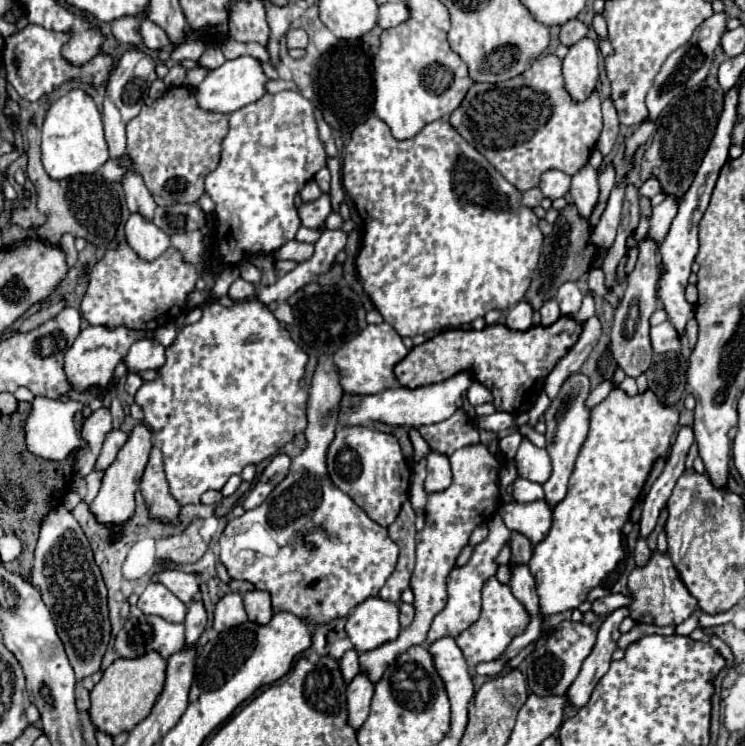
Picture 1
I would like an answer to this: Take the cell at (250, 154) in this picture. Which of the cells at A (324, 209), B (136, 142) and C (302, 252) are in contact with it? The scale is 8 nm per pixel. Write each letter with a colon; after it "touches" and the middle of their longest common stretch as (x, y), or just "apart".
A: touches (299, 217)
B: touches (220, 155)
C: touches (282, 245)

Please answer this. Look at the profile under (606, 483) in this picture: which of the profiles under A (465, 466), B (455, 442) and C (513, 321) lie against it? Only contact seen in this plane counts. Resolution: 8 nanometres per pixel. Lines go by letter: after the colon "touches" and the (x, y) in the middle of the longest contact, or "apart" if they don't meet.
A: apart
B: apart
C: apart

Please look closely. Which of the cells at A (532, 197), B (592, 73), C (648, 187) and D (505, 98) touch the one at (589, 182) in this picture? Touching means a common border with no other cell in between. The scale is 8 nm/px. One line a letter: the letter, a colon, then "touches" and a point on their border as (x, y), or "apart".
A: apart
B: apart
C: apart
D: touches (579, 170)

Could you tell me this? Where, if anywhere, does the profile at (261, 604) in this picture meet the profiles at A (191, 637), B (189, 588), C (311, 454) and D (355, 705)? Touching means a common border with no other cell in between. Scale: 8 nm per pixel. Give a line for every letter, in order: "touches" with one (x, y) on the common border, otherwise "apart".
A: apart
B: apart
C: touches (269, 593)
D: apart

